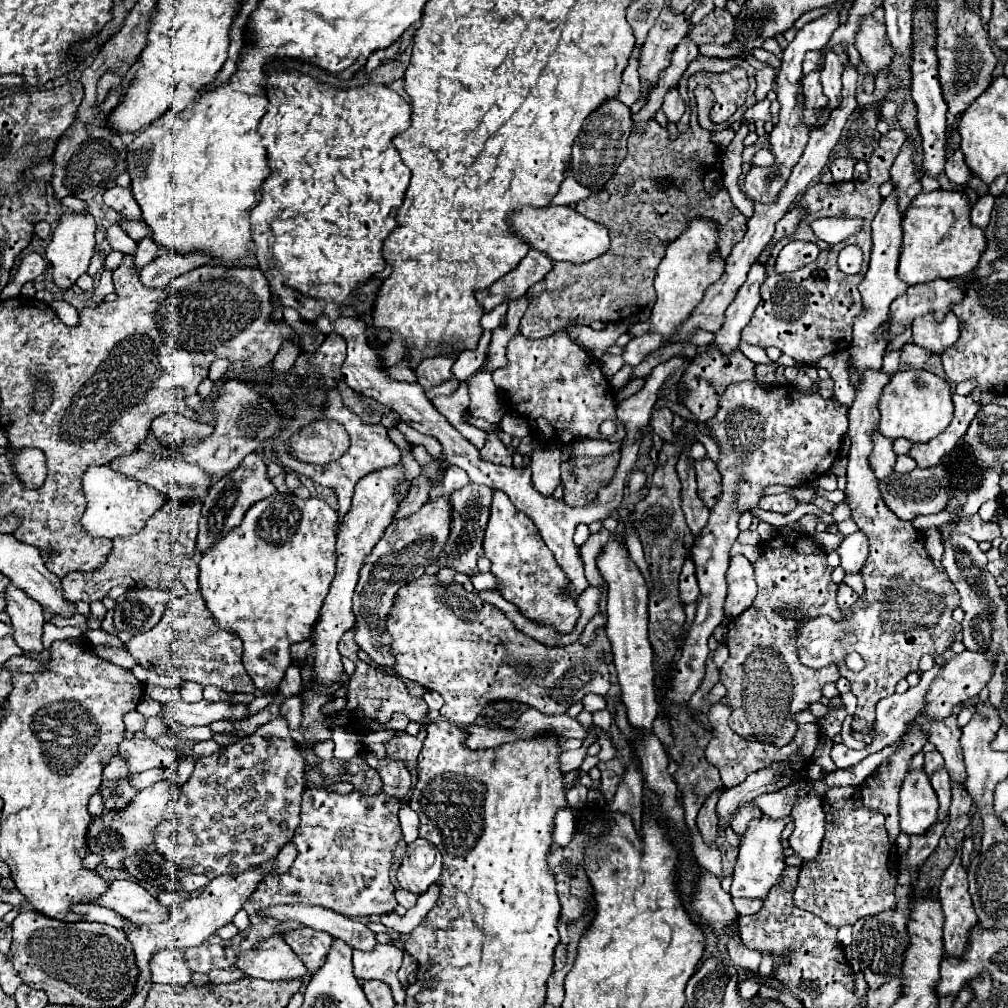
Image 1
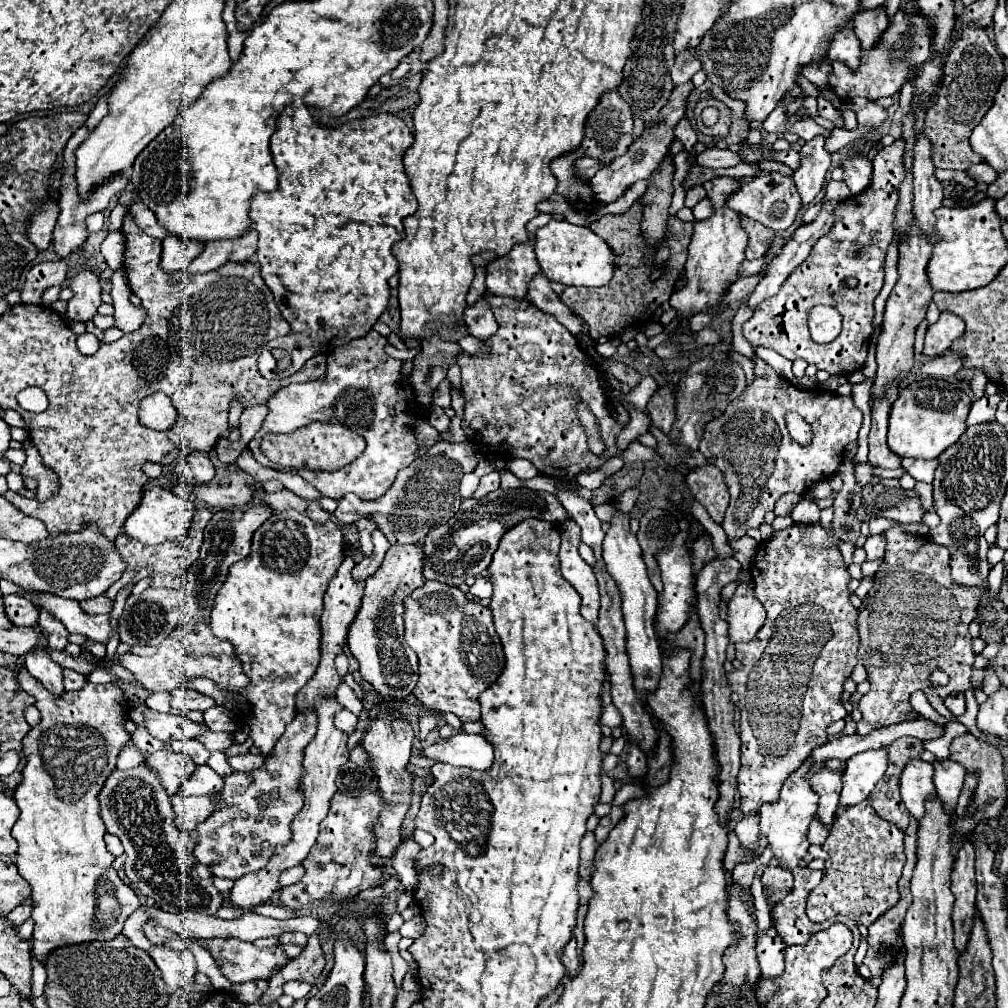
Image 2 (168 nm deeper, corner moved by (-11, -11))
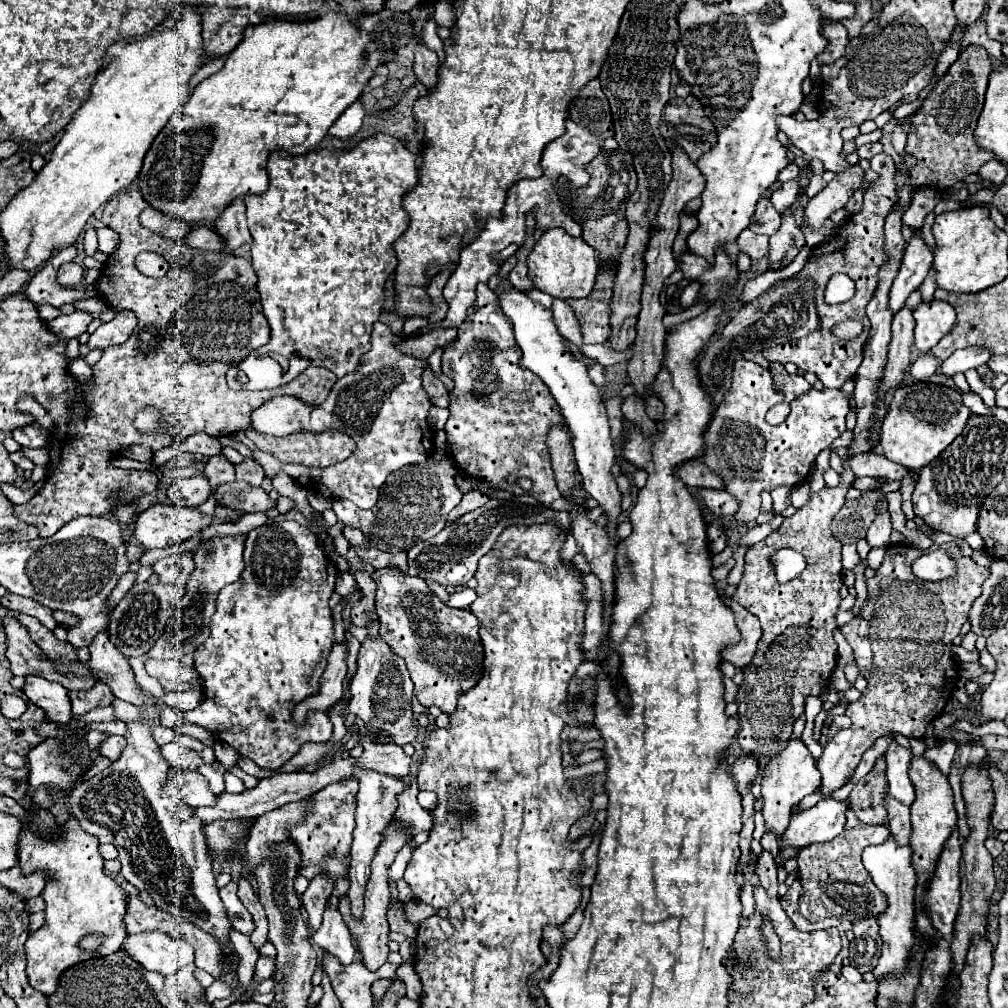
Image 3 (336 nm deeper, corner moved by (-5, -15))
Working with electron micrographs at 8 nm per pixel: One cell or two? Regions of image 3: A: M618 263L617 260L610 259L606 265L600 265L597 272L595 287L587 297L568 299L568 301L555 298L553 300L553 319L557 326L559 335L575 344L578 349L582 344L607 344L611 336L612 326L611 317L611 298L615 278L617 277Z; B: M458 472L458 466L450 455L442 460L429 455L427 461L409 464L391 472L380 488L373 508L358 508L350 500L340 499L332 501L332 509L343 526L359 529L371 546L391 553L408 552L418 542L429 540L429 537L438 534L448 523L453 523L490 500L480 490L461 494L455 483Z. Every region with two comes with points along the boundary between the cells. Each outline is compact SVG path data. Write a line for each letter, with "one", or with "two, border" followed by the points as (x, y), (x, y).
A: two, border (568, 301), (568, 306), (577, 321), (583, 343)
B: two, border (463, 494), (448, 512), (446, 516), (447, 523)

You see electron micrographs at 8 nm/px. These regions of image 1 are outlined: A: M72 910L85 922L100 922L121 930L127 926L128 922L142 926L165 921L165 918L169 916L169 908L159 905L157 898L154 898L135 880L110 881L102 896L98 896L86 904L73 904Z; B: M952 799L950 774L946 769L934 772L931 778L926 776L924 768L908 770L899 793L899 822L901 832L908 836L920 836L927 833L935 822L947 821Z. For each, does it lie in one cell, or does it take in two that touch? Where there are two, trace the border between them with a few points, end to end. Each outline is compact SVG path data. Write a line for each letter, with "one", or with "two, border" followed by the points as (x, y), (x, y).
A: two, border (89, 901), (93, 904), (110, 908), (128, 921)
B: two, border (930, 778), (930, 784), (938, 802), (937, 817), (939, 819)

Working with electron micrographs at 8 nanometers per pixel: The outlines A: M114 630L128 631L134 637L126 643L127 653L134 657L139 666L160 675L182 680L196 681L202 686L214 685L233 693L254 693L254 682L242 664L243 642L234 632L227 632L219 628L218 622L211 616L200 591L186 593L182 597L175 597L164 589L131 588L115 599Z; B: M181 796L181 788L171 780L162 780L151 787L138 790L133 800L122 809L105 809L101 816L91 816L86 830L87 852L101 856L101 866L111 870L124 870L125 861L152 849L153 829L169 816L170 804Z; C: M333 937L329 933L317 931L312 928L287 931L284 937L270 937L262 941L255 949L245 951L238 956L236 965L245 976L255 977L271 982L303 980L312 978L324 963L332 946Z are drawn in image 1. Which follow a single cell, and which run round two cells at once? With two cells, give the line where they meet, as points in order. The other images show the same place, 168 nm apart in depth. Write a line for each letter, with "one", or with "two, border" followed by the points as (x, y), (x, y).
A: two, border (175, 598), (166, 606), (153, 627), (134, 636)
B: one
C: two, border (283, 937), (283, 940), (312, 973)

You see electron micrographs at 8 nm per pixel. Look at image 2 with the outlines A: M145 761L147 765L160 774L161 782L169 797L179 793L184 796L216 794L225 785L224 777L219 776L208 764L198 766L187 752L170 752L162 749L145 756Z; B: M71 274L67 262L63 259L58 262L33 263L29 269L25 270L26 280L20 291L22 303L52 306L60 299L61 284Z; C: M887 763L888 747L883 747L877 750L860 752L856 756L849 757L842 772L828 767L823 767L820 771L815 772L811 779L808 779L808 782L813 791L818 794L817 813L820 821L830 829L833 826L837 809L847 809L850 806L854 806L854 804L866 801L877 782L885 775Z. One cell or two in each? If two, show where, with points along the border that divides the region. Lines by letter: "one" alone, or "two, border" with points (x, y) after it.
A: two, border (197, 765), (192, 775), (182, 786), (180, 792)
B: two, border (60, 285), (50, 285), (42, 293), (42, 304)
C: two, border (841, 772), (841, 788), (837, 805), (839, 807)

